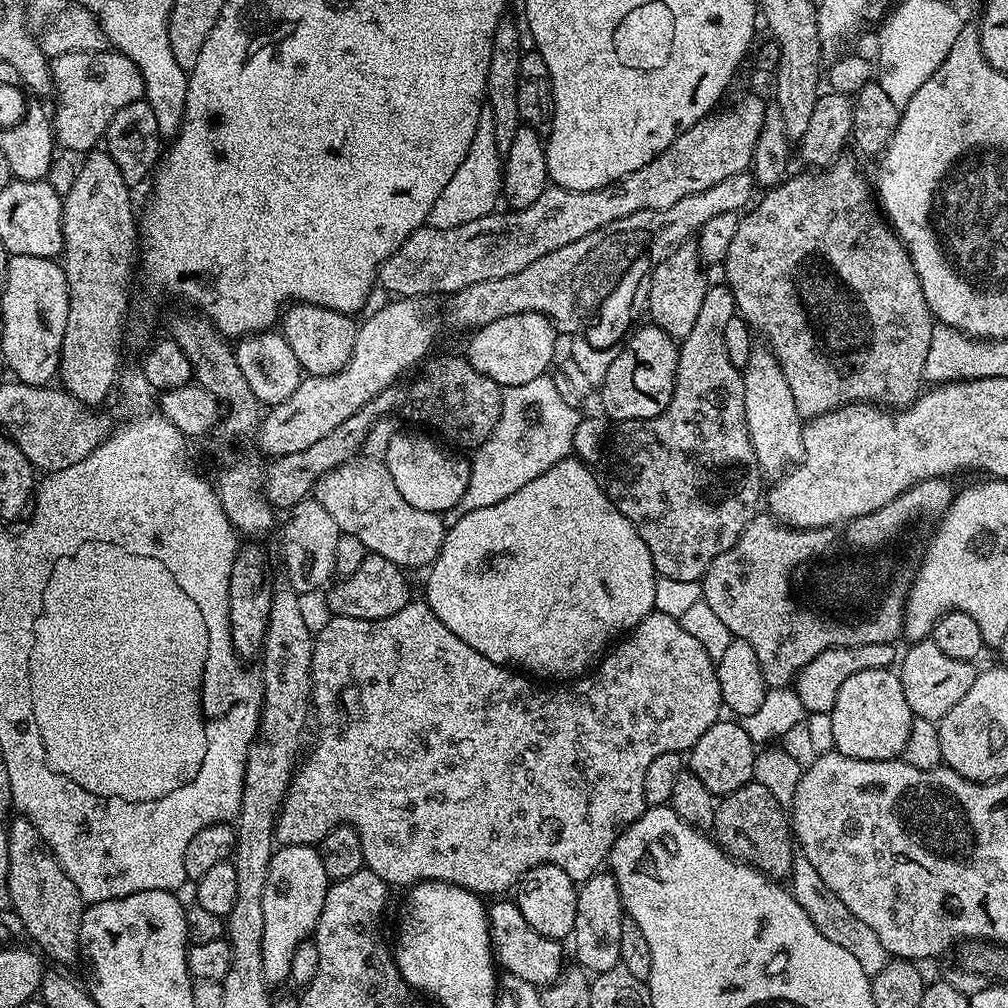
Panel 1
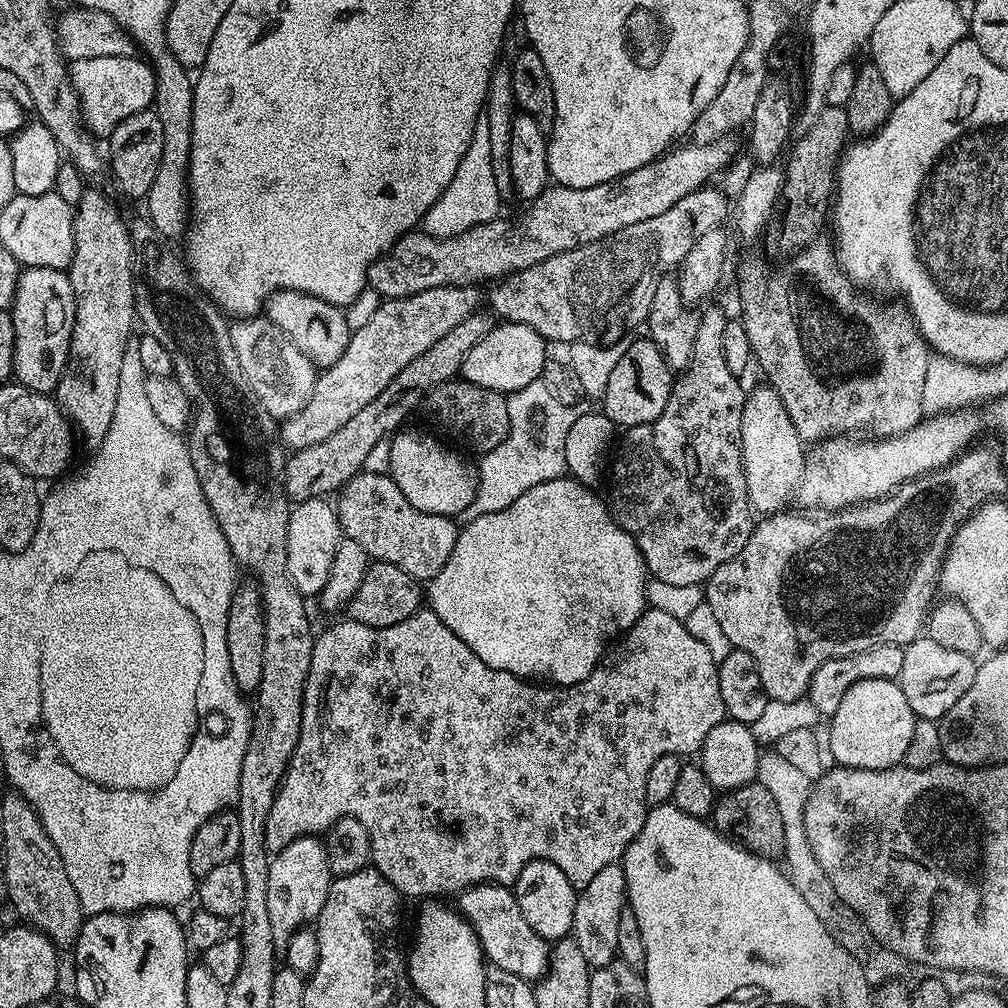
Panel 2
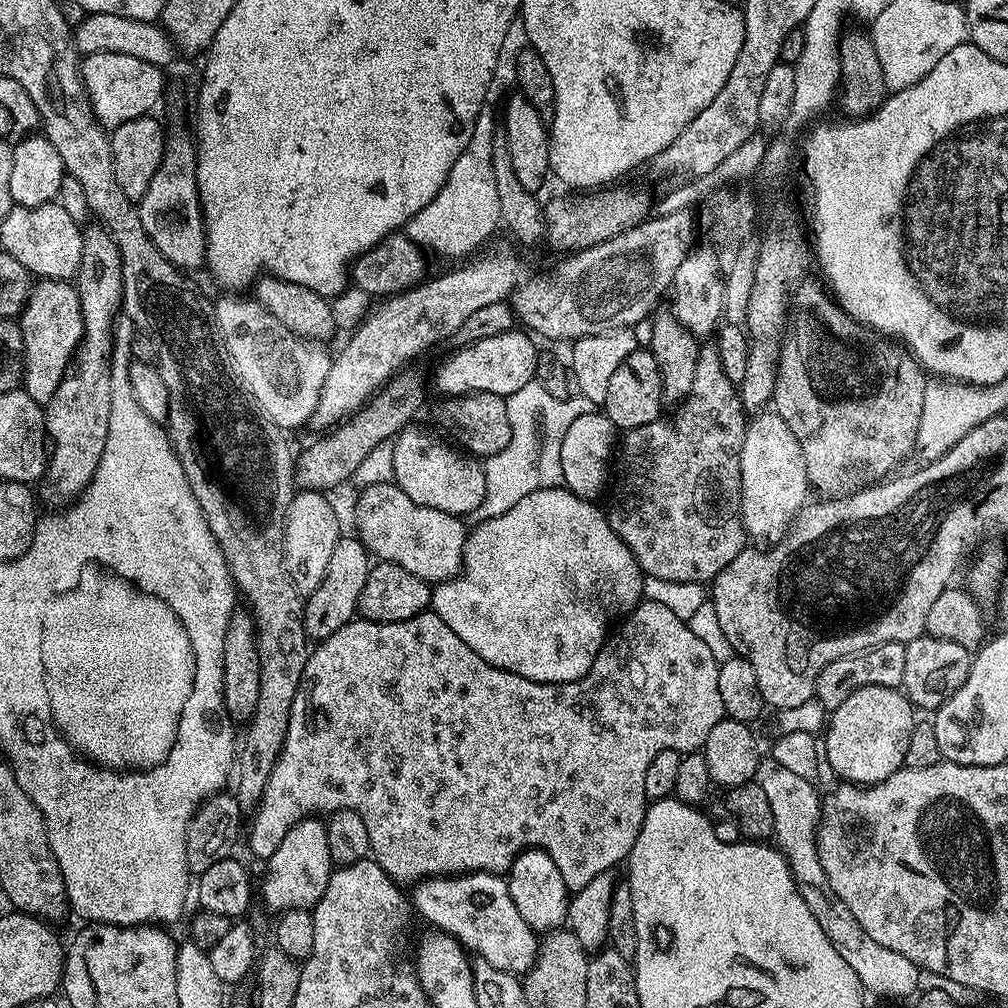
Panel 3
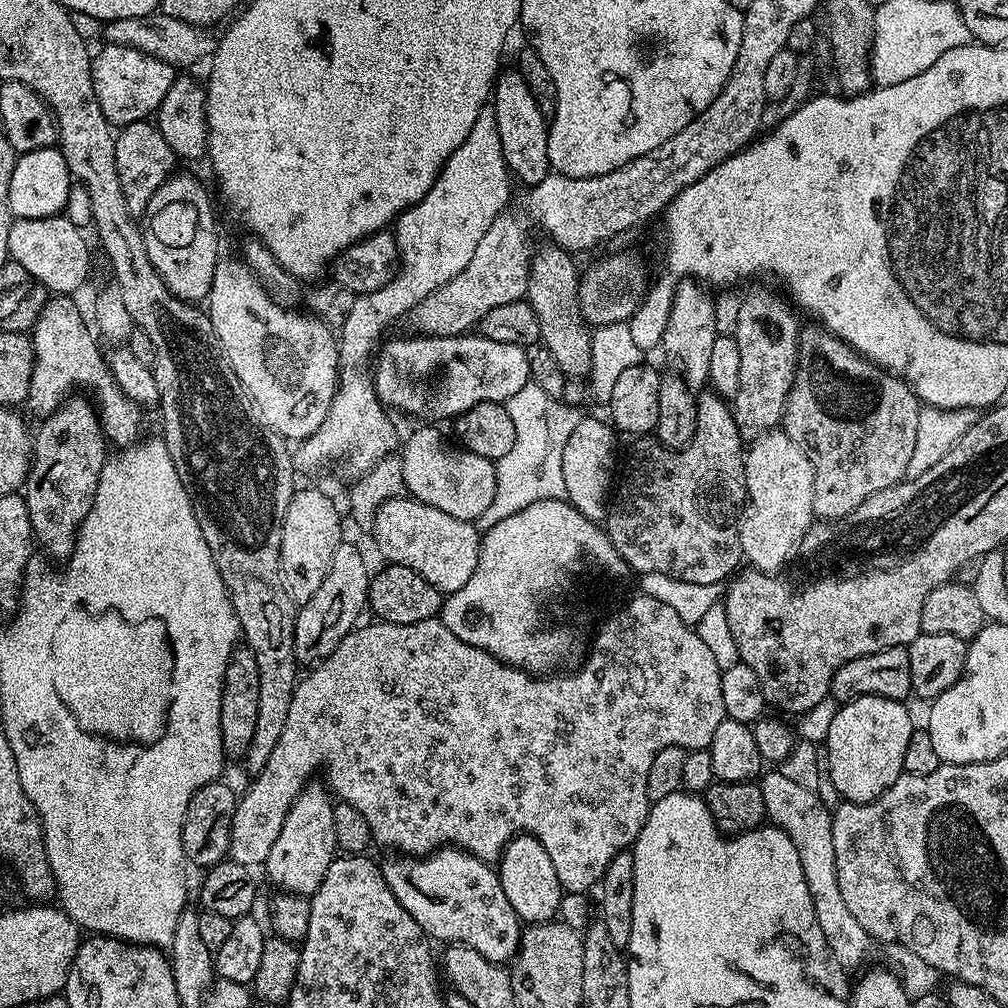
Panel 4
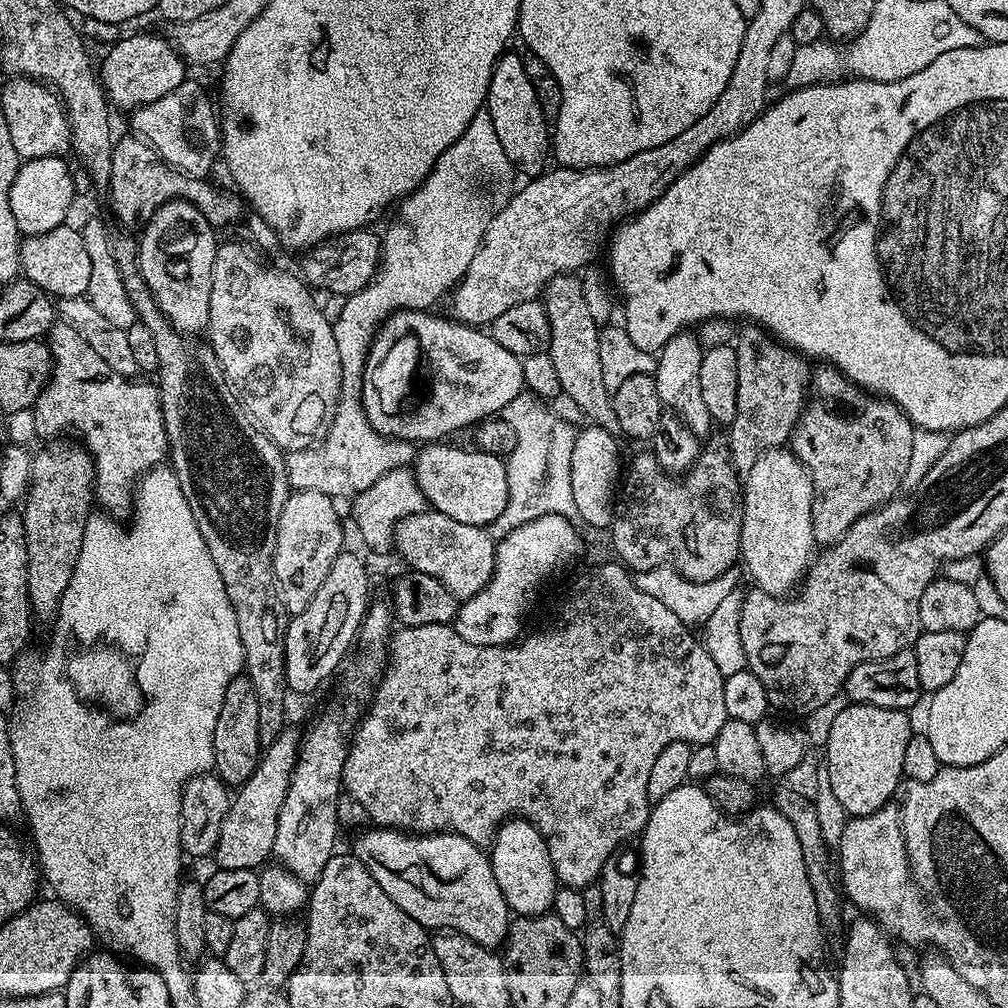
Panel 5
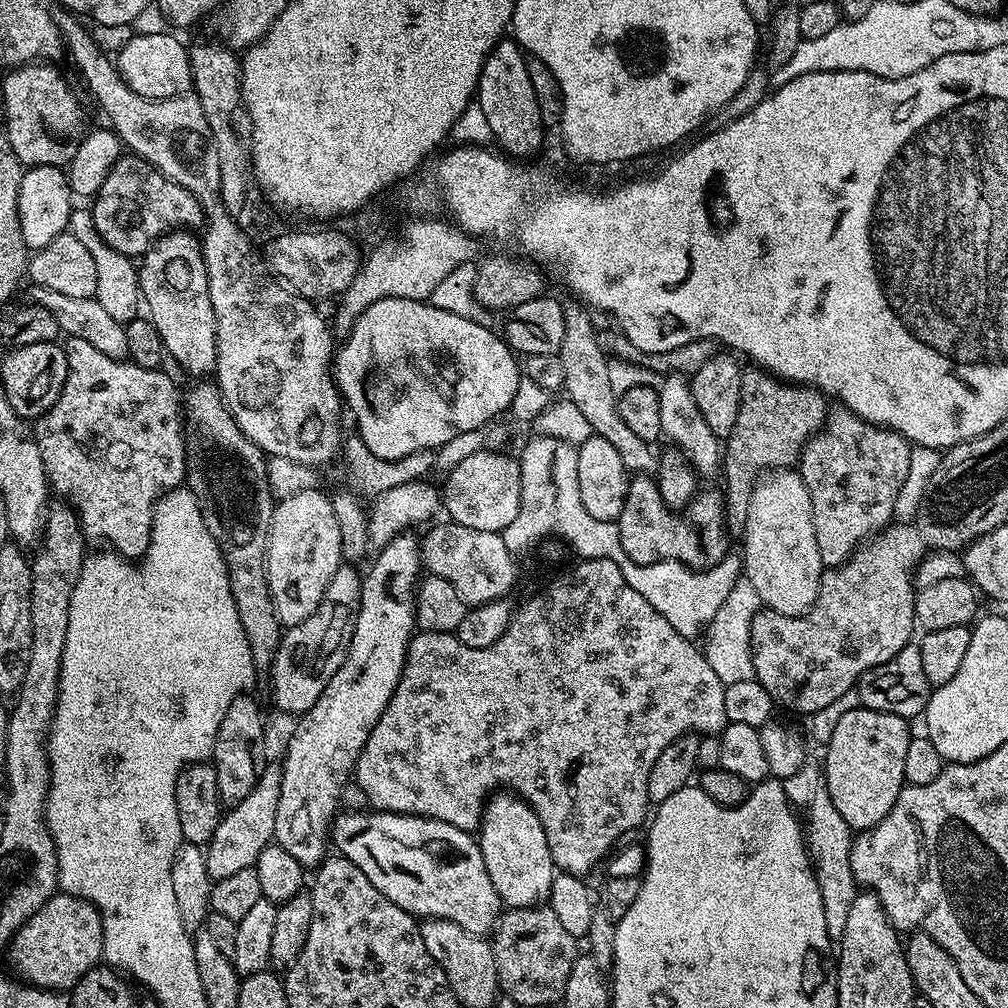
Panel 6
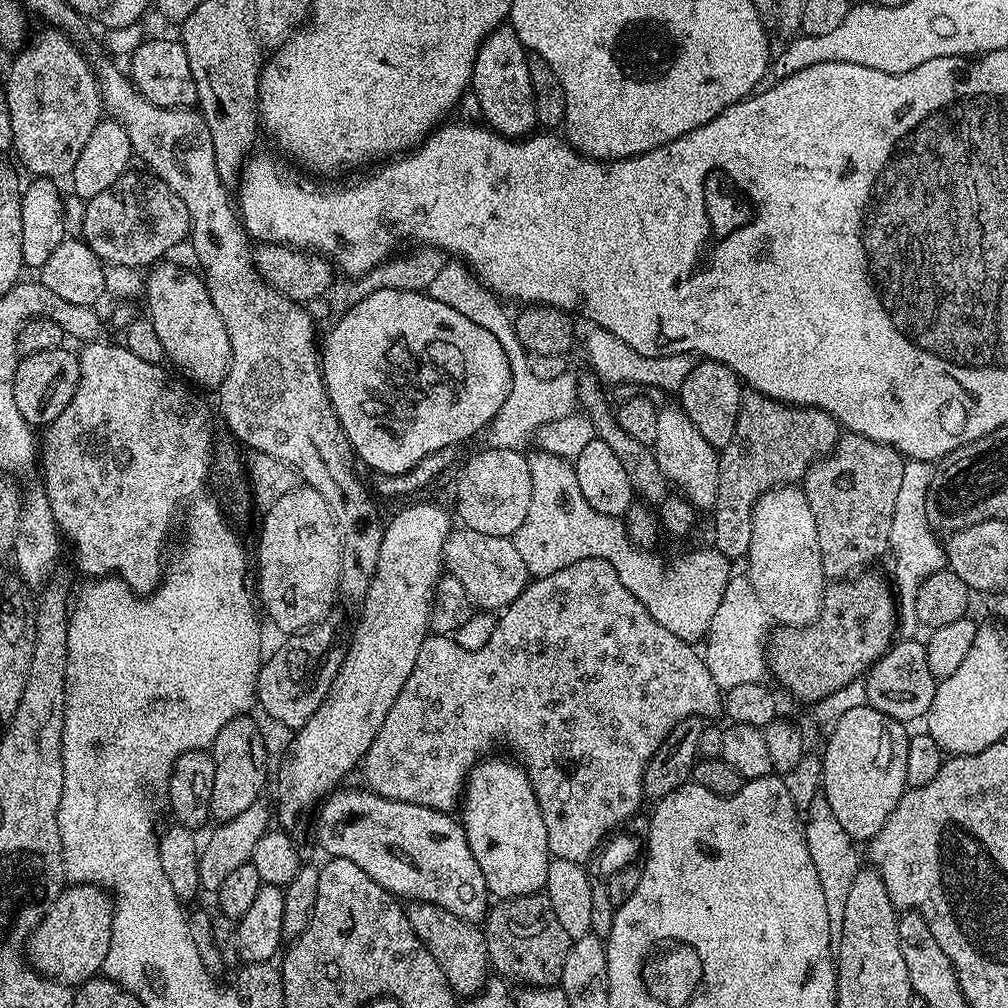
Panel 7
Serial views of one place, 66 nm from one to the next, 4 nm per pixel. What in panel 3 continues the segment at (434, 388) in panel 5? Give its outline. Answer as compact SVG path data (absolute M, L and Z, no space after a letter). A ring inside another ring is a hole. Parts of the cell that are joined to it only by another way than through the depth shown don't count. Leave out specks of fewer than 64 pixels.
M513 330L461 347L457 351L460 353L442 361L436 372L436 388L441 397L455 398L465 396L467 392L489 392L506 398L514 394L514 390L522 390L522 386L530 383L536 374L538 347L531 338L527 331Z

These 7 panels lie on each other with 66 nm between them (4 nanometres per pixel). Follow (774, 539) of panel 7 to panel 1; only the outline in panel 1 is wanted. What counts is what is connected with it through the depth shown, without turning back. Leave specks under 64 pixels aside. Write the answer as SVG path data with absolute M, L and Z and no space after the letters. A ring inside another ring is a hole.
M757 347L749 354L748 364L742 368L742 375L746 426L750 442L754 446L756 461L765 477L779 477L802 456L802 418L794 406L794 394L790 394L790 386L782 374L778 358L774 358L774 354L769 352L767 347Z

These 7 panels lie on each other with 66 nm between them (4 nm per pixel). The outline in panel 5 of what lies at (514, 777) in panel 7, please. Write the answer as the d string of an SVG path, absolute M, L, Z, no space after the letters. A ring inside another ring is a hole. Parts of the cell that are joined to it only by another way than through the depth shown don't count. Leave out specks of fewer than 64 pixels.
M505 820L490 845L490 859L498 890L516 916L543 916L553 907L558 889L556 871L542 834L529 820Z

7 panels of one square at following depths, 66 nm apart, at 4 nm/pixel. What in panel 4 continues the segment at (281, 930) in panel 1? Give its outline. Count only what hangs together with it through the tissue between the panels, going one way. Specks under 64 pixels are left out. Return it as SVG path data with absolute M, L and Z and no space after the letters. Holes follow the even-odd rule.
M315 782L309 783L290 806L286 822L282 822L282 830L278 830L278 838L274 838L274 846L270 846L270 854L262 865L263 871L268 871L269 882L277 884L277 889L309 898L316 893L318 886L322 886L330 862L338 855L334 838L334 800L321 788Z

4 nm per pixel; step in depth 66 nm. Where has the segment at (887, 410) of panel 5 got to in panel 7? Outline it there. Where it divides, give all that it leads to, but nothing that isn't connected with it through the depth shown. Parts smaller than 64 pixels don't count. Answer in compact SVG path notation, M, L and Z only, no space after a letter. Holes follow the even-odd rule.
M845 431L834 450L813 464L804 475L802 487L814 514L814 530L818 530L818 550L822 554L822 570L829 581L847 580L863 573L880 555L889 551L890 518L894 518L894 502L902 483L905 457L882 442L874 442L857 432Z

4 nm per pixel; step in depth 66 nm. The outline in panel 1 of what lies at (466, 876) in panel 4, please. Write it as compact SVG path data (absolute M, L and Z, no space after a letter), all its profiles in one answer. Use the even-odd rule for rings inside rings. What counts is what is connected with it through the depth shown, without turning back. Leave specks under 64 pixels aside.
M496 898L487 905L488 932L492 935L492 950L499 967L509 976L522 978L522 982L537 986L553 984L566 964L564 952L560 949L563 948L561 941L538 934L538 930L522 918L520 907L511 899L504 899L508 898Z

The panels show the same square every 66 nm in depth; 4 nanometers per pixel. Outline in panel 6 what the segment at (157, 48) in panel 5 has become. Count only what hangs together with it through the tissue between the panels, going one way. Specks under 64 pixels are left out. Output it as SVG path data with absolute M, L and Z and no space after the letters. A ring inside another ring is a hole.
M144 32L133 34L130 42L122 46L114 56L120 77L134 90L151 100L174 98L193 87L189 49L176 36L168 32Z

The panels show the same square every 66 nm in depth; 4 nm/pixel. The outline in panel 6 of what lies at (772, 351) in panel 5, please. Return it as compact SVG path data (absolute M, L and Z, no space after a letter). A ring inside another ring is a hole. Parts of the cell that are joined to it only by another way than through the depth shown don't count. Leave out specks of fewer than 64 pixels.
M756 366L743 369L738 422L722 448L724 522L729 533L743 533L748 503L762 473L795 465L805 444L823 429L829 411L829 401L815 387L785 382Z

